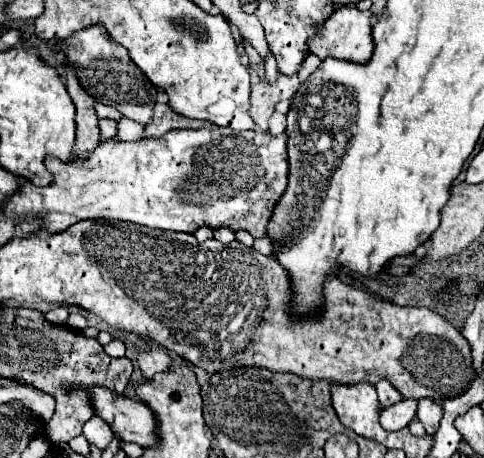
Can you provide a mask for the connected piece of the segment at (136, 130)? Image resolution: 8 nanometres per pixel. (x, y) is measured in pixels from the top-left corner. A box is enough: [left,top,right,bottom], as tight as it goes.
[113,118,143,142]

